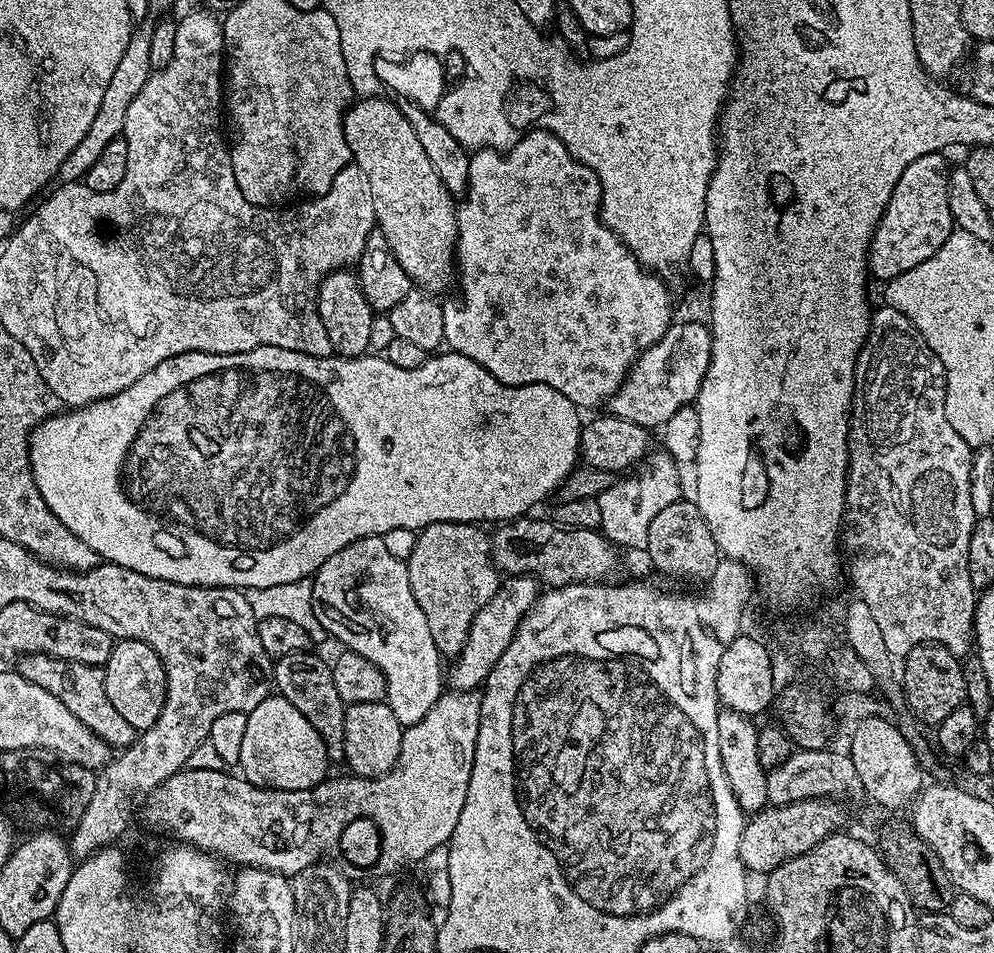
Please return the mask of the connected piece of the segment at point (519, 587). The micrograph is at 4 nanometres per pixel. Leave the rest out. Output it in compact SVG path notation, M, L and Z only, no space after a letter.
M508 576L500 588L478 610L474 622L470 626L470 634L466 638L466 646L446 668L446 684L454 692L474 692L488 680L488 675L498 666L498 658L506 654L506 646L510 646L512 636L524 621L524 615L536 604L538 581L535 576Z

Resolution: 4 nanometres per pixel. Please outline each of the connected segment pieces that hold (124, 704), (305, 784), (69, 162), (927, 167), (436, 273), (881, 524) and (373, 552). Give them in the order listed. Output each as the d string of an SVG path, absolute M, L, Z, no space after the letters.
M117 639L103 669L106 696L110 698L114 710L118 710L118 714L122 714L132 728L143 730L154 726L154 722L158 722L158 714L162 714L164 695L168 689L158 654L154 654L146 642Z
M269 694L247 713L238 768L251 784L284 790L310 789L327 779L331 762L318 730L284 696Z
M144 22L133 31L130 42L126 46L126 54L122 54L118 66L114 70L114 75L110 77L110 86L106 86L106 95L102 97L102 106L98 106L98 114L94 114L94 122L90 122L90 130L86 130L82 142L78 142L78 146L74 146L74 150L70 150L70 154L66 154L66 162L62 162L58 173L61 185L83 181L90 166L94 166L94 162L102 154L102 150L106 150L106 145L122 135L126 114L130 110L130 102L134 102L138 90L142 90L142 86L146 86L146 82L154 71L150 62L152 29L151 23Z
M931 152L922 158L914 158L906 170L902 170L902 178L898 178L898 186L894 186L894 194L890 194L890 202L878 222L868 247L868 270L881 282L898 278L898 274L906 274L906 270L914 270L918 262L926 262L930 254L934 254L950 238L954 231L950 214L950 198L948 197L948 178L950 164L943 160L940 152Z
M369 96L367 98L360 98L355 101L349 107L348 111L344 114L344 133L346 134L346 146L350 146L350 150L352 151L352 160L358 167L362 170L362 174L366 174L366 179L370 182L370 198L374 198L374 214L376 215L376 228L380 231L381 234L386 238L386 242L390 242L390 250L394 250L394 258L398 258L398 266L402 266L402 270L406 270L406 274L412 280L413 285L417 288L423 288L426 292L431 292L433 294L440 294L440 291L443 290L444 287L447 286L448 283L453 283L454 273L457 271L456 267L456 239L458 238L458 222L456 221L456 209L458 207L457 201L454 199L452 195L446 190L446 186L442 182L442 178L438 174L438 170L434 170L434 166L430 166L430 158L426 158L426 150L422 150L421 144L418 143L418 134L414 134L414 126L410 126L410 122L406 122L406 118L402 114L402 110L400 109L399 103L393 102L391 104L390 101L384 100L385 98L381 98L380 96Z
M887 306L878 307L872 314L872 326L856 359L856 377L852 387L852 410L848 418L848 485L844 499L844 522L840 525L840 548L846 565L846 576L856 587L859 603L870 606L870 614L883 635L886 649L894 657L905 657L919 644L940 644L950 654L961 658L974 648L974 625L978 590L970 582L968 569L968 547L970 530L978 519L978 511L972 505L972 456L974 449L950 426L946 418L946 390L944 389L944 367L942 362L926 346L920 331L910 323L906 314Z
M364 536L356 539L348 547L331 555L313 577L313 610L318 622L325 628L327 635L345 649L357 652L378 667L380 665L380 644L388 644L388 652L424 652L424 664L428 664L428 652L432 652L434 638L428 640L430 628L424 628L426 614L415 601L411 589L407 563L396 559L386 548L381 536Z

